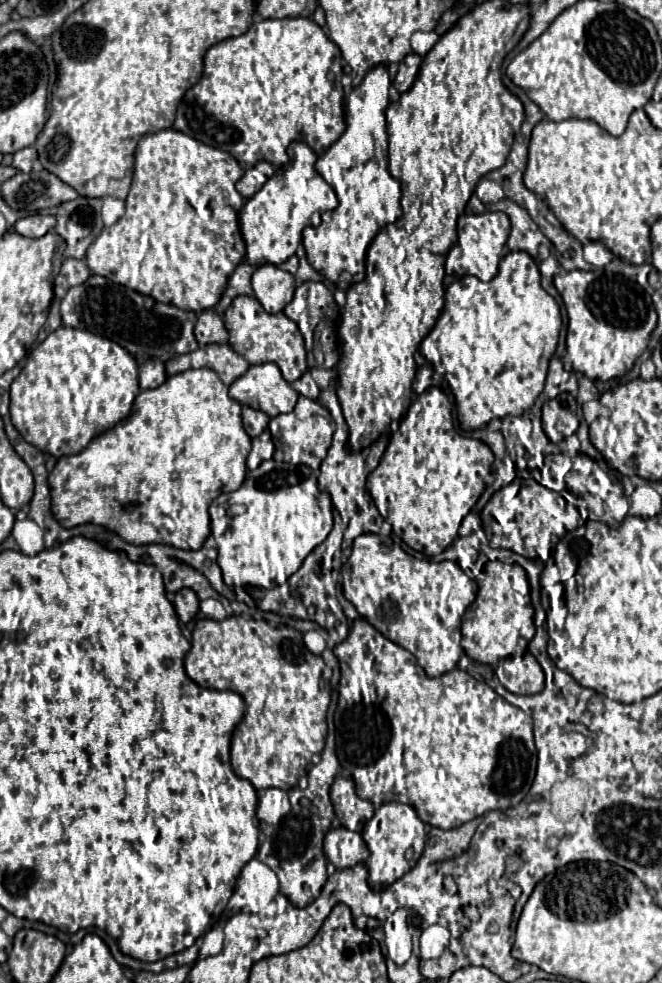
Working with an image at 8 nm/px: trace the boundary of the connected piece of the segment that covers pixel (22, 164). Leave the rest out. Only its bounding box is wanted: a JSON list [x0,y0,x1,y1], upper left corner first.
[13,146,37,172]

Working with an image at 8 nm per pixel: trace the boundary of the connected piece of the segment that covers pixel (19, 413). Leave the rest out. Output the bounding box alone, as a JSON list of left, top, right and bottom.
[9,326,139,458]

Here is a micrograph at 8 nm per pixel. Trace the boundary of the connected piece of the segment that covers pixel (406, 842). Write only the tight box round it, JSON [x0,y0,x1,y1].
[361,802,425,888]

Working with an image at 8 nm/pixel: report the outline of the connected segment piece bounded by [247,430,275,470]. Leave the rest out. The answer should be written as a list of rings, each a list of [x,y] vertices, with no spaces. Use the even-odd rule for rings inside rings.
[[[265,430],[263,434],[259,434],[257,438],[253,438],[253,448],[249,452],[249,458],[247,458],[247,466],[249,470],[255,470],[263,460],[269,460],[273,458],[273,440],[271,440],[271,434],[269,430]]]

